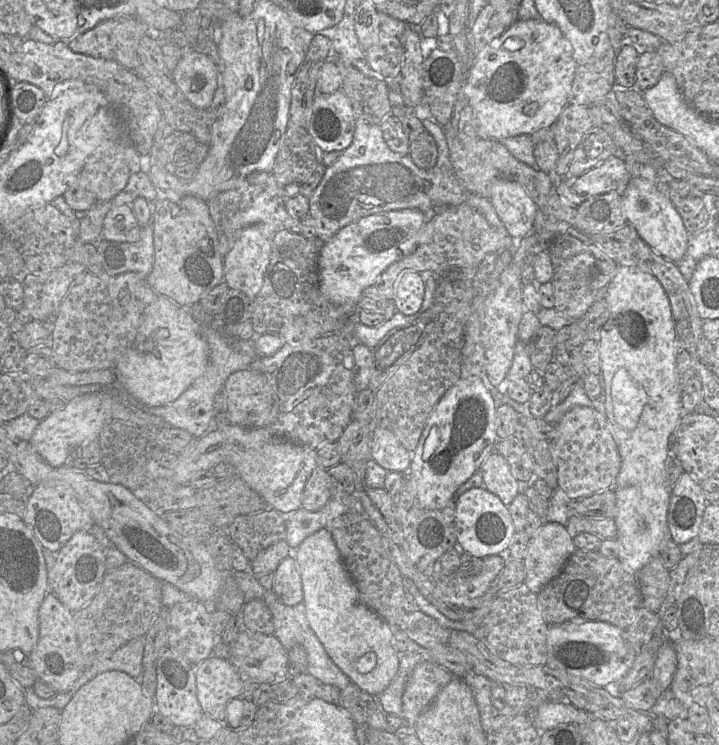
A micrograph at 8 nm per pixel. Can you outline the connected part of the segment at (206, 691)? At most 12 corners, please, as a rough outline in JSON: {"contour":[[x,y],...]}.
{"contour":[[211,655],[195,666],[203,713],[227,726],[225,708],[241,697],[233,663]]}

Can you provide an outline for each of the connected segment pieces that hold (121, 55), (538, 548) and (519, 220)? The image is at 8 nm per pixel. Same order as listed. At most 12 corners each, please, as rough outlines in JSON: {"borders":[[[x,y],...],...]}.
{"borders":[[[137,17],[102,21],[70,40],[75,53],[134,71],[150,33]],[[544,521],[527,543],[523,584],[537,594],[575,550],[565,526]],[[496,179],[489,200],[512,238],[539,208],[519,183]]]}

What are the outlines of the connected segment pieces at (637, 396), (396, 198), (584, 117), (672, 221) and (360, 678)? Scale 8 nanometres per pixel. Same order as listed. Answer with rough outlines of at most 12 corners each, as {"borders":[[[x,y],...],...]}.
{"borders":[[[618,265],[599,329],[621,458],[618,559],[670,540],[668,440],[681,417],[659,280]],[[357,119],[352,144],[309,197],[329,241],[366,216],[458,206],[468,194],[444,128],[428,170],[393,152],[380,125]],[[567,105],[551,127],[531,135],[554,141],[552,179],[567,174],[577,146],[592,127],[588,106]],[[631,178],[621,197],[628,224],[679,262],[690,234],[667,194]],[[327,528],[290,556],[310,628],[379,696],[397,675],[391,624],[362,603]]]}

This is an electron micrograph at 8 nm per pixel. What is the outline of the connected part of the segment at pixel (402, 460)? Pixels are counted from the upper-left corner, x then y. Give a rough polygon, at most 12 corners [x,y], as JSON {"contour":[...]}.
{"contour":[[373,426],[370,459],[408,472],[410,452],[389,429]]}

